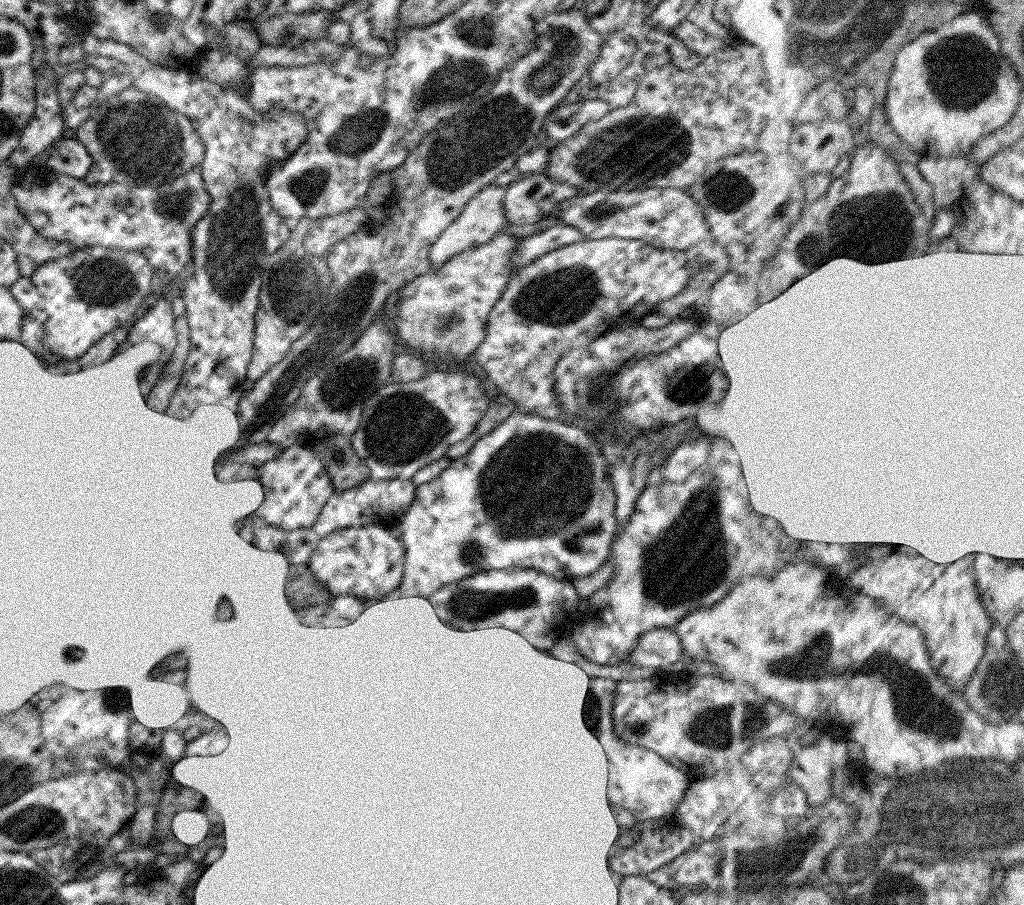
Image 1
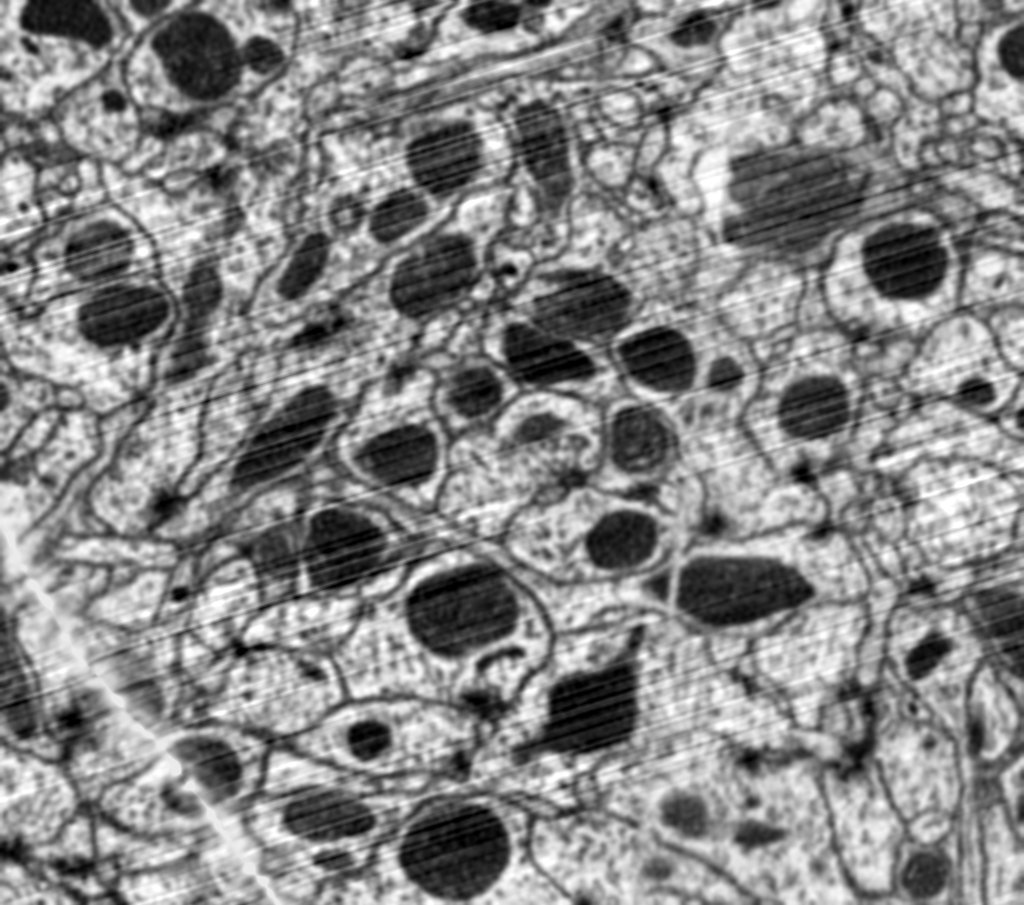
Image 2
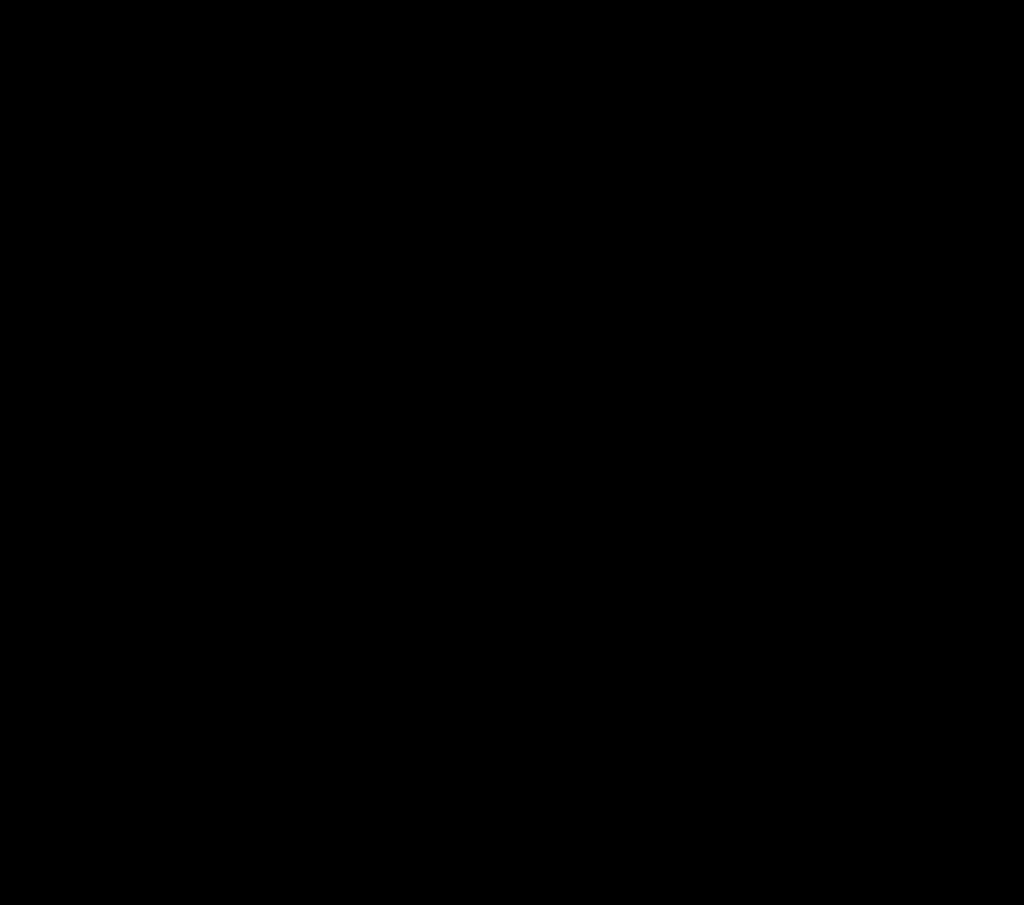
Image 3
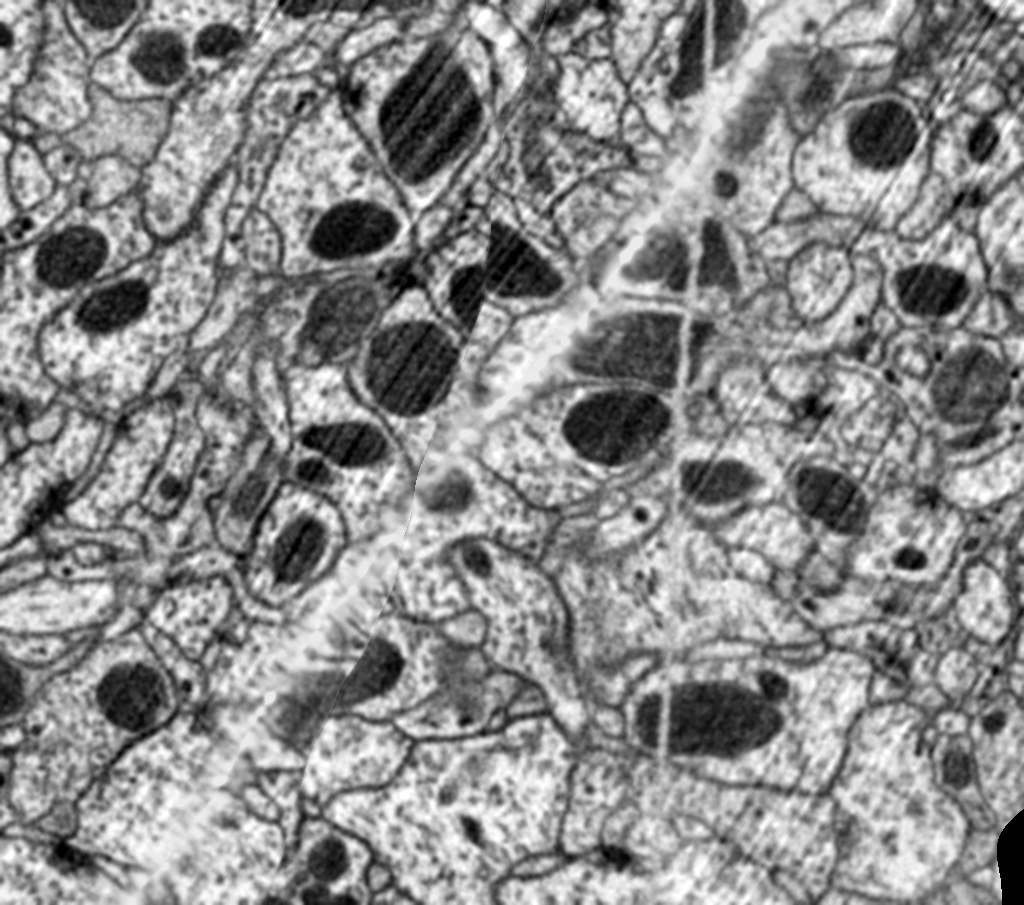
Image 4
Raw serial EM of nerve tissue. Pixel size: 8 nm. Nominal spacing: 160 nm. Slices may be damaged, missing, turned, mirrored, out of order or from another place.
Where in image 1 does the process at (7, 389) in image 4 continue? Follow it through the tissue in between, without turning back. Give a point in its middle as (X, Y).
(139, 140)

